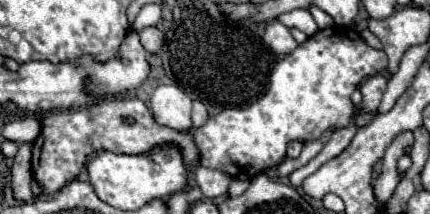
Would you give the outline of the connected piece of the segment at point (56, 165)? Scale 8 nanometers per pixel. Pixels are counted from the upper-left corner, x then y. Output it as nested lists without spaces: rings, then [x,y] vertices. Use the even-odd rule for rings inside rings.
[[[99,98],[95,104],[75,110],[53,112],[43,118],[43,128],[33,144],[33,178],[43,186],[45,194],[55,194],[67,182],[75,180],[87,162],[87,156],[99,148],[115,154],[145,154],[155,146],[173,144],[183,154],[187,170],[199,166],[199,150],[191,134],[159,128],[151,110],[139,98]]]

